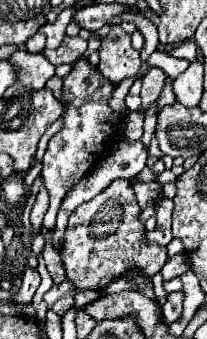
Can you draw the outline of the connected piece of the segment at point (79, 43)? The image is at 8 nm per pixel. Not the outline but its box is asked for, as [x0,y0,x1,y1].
[43,36,87,66]

